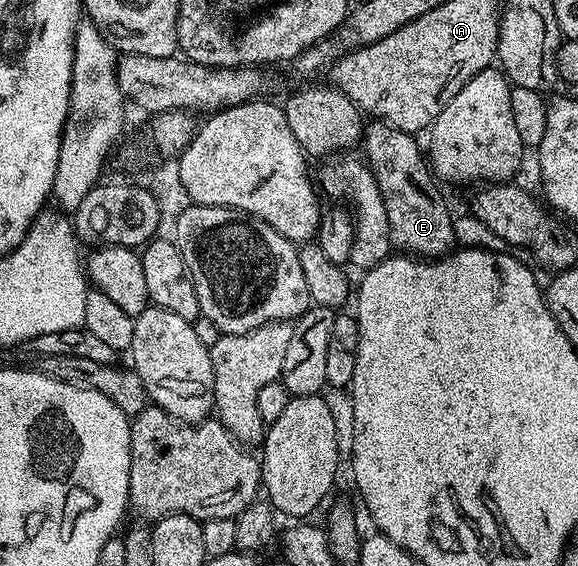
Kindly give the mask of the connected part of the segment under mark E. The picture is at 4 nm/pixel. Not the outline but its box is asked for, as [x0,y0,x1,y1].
[362,119,456,259]

